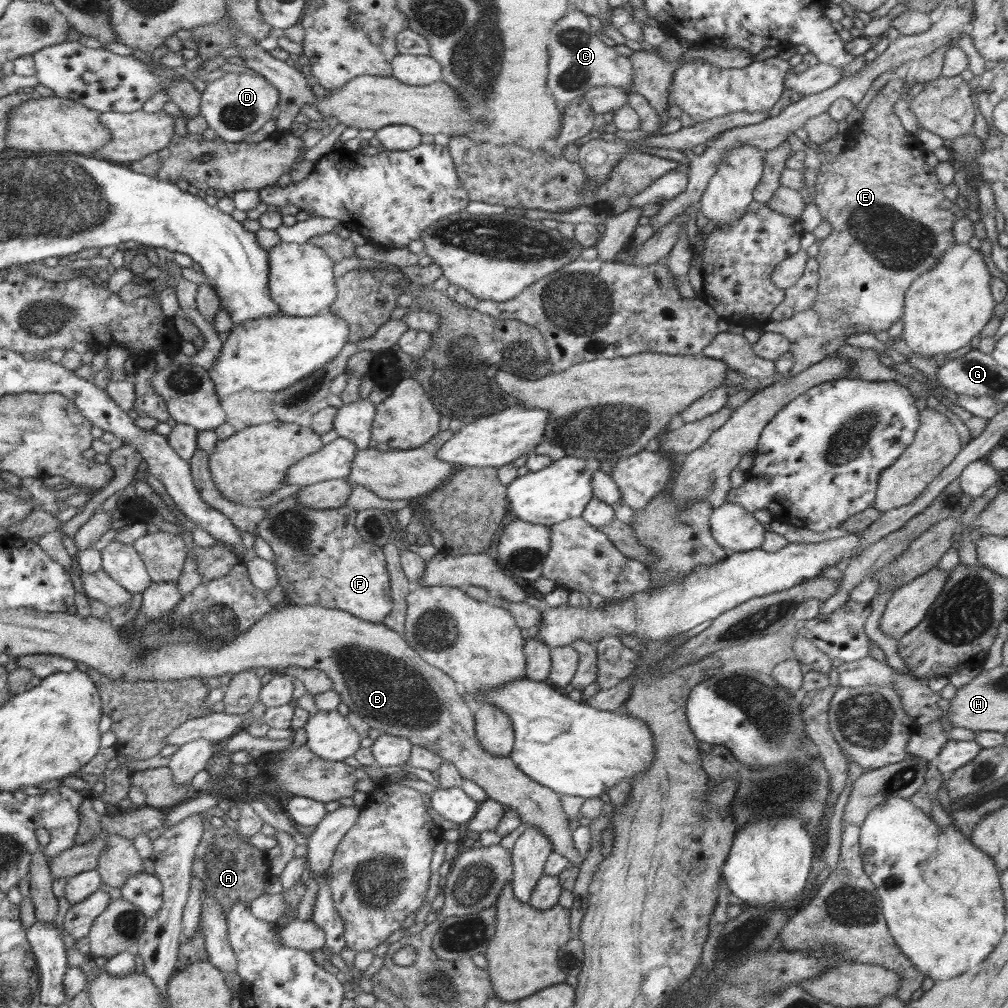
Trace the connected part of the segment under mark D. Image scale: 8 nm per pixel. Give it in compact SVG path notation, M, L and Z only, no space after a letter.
M226 73L211 81L201 93L200 115L202 115L212 136L228 142L240 143L244 136L256 132L272 119L279 101L278 89L261 74Z

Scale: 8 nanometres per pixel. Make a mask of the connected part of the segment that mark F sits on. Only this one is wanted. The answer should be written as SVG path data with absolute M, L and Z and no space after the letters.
M296 495L288 496L266 509L264 519L256 526L261 536L274 552L279 585L290 605L318 605L329 609L348 611L365 621L382 623L392 611L392 596L384 551L381 546L367 543L355 527L357 511L350 507L312 509L298 501Z

